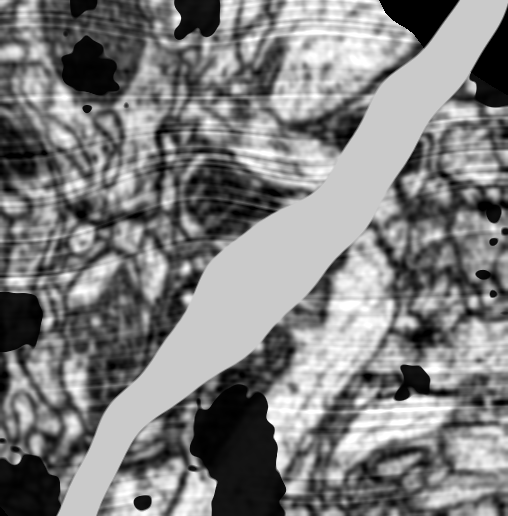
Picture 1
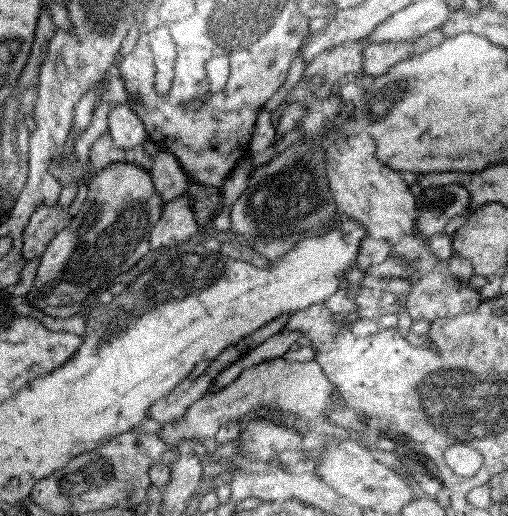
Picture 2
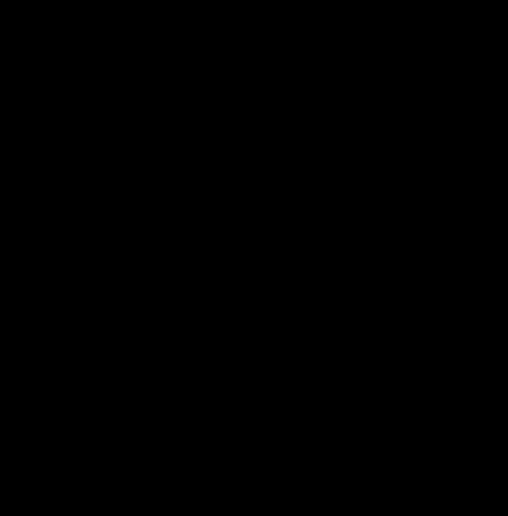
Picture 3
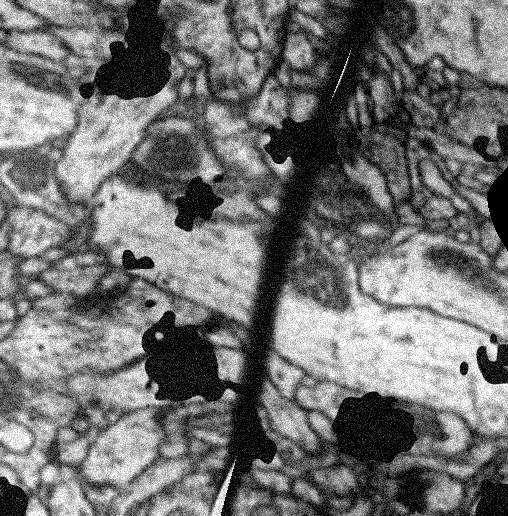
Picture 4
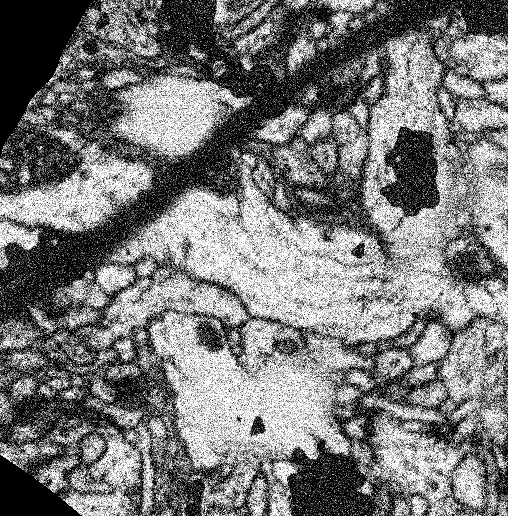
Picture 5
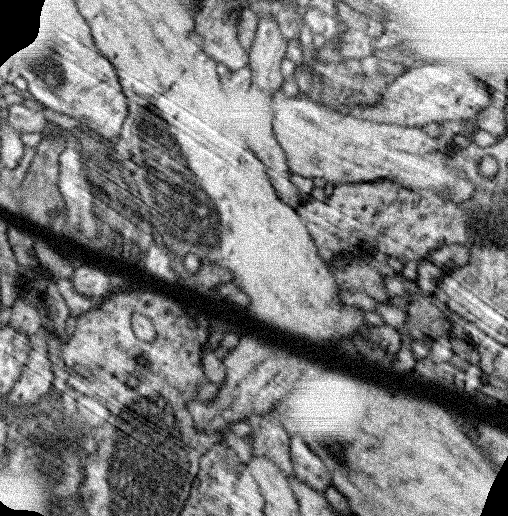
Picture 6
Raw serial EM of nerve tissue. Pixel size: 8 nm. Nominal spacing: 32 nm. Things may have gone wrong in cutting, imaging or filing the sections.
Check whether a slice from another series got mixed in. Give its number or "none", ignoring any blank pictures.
none

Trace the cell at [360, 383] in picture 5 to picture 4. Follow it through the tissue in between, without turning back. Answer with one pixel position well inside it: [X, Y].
[33, 290]

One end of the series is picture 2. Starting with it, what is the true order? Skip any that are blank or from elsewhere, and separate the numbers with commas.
2, 1, 4, 6, 5

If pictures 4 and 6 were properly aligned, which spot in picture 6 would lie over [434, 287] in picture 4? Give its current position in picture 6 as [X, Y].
[76, 54]

